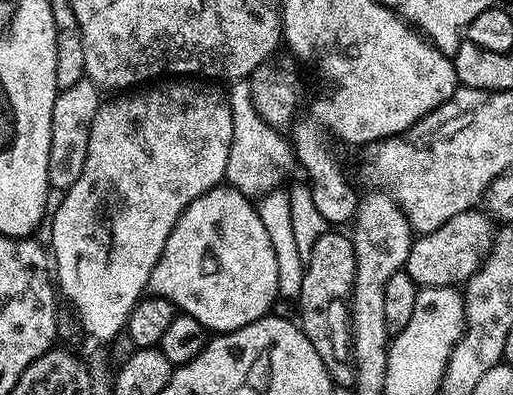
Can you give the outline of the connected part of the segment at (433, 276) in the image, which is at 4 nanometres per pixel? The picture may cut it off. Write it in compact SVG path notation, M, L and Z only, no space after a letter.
M470 210L457 214L432 232L416 235L412 239L405 270L416 286L449 288L458 285L458 280L459 283L465 282L472 275L481 262L478 252L479 243L483 240L483 218L476 212Z

